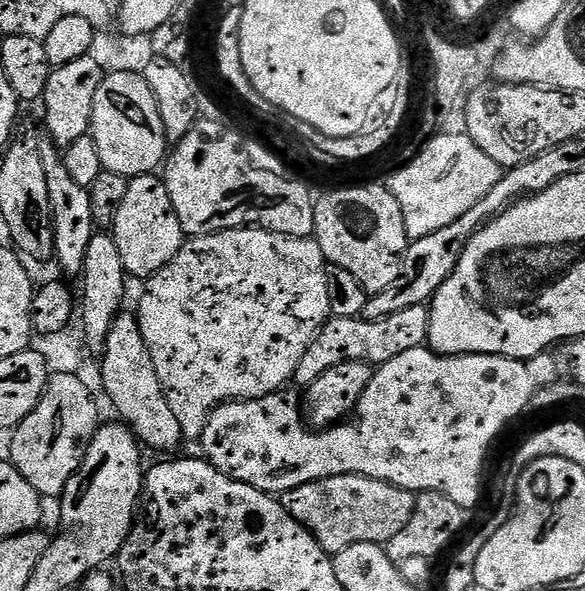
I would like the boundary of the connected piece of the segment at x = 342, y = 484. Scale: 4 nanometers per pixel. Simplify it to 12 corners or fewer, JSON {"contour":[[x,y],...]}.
{"contour":[[347,473],[283,494],[328,554],[387,546],[417,494]]}

